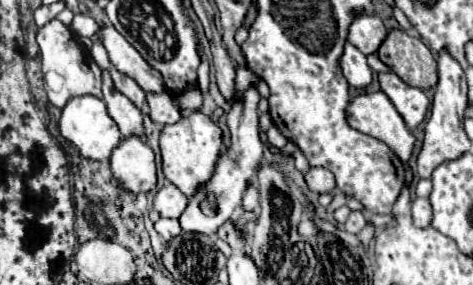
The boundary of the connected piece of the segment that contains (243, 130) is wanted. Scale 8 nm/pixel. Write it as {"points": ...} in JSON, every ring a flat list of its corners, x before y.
{"points":[[251,84,241,94,241,104,231,104,231,110,227,114,227,124,231,130,231,146,221,154,213,178,199,188,199,192,189,200,187,210,181,214,181,230,183,232,199,232,199,234,215,234,217,228,227,222,233,214,233,210,241,204,241,196,249,184,249,180,255,178,257,168,263,158,263,144,259,140,259,124,257,124,257,104,261,96,257,92,257,84]]}

